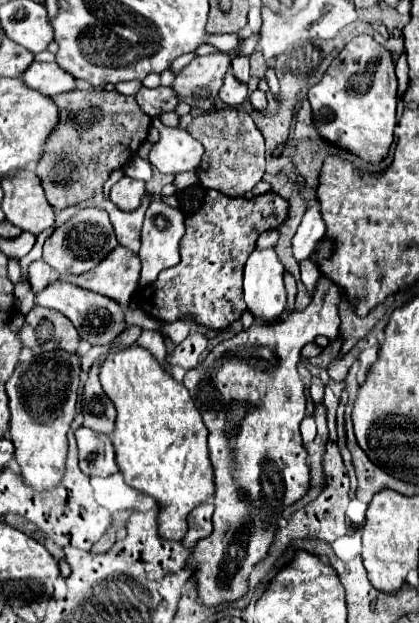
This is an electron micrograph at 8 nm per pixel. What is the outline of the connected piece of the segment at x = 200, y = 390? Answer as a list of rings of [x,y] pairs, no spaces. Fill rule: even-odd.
[[[320,277],[314,299],[304,311],[290,313],[286,321],[280,321],[274,327],[252,323],[248,329],[242,329],[234,337],[214,345],[200,365],[186,371],[182,383],[190,391],[210,433],[210,461],[216,471],[216,493],[212,499],[216,507],[212,517],[214,531],[200,539],[188,557],[198,587],[198,601],[206,607],[230,603],[248,593],[248,577],[252,567],[268,557],[268,549],[278,531],[278,517],[288,505],[302,499],[310,487],[310,471],[306,465],[308,453],[300,437],[300,423],[306,413],[306,391],[304,383],[296,381],[298,353],[318,335],[324,335],[330,341],[338,339],[338,303],[342,299],[344,297],[338,287],[326,277]]]

